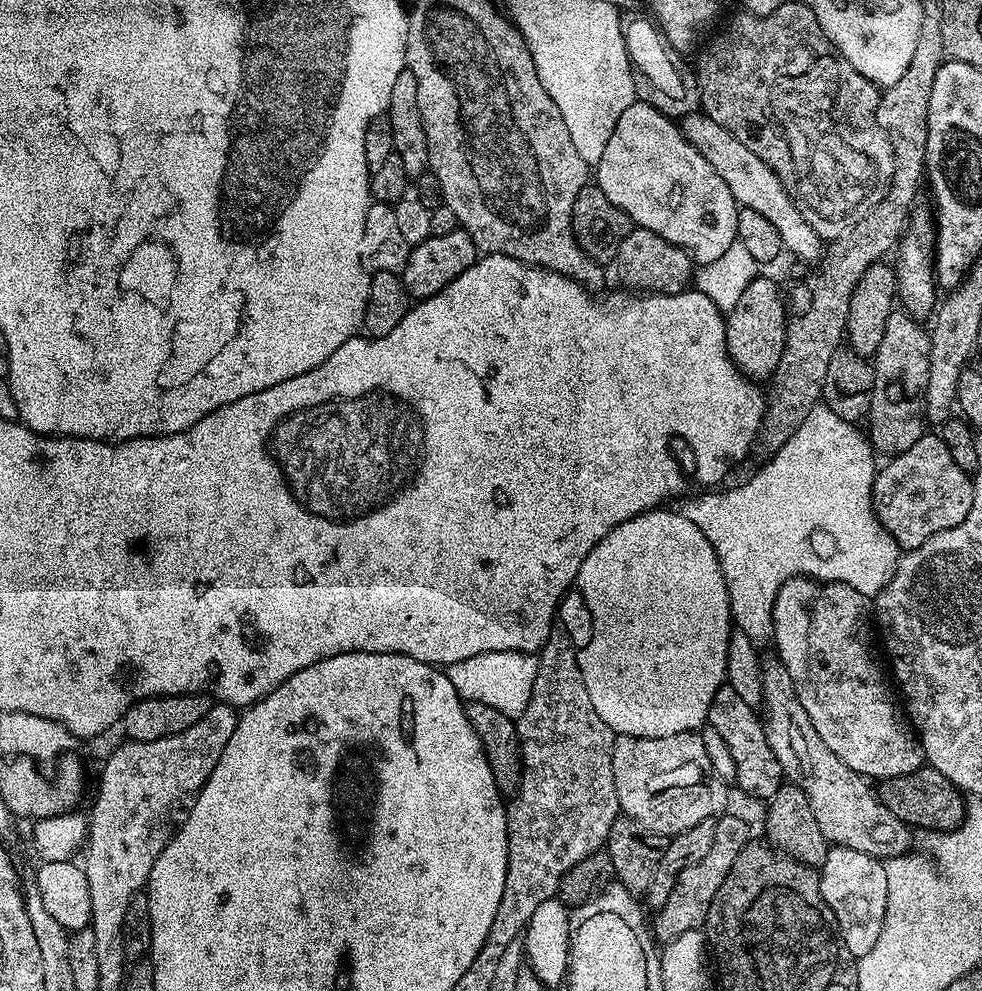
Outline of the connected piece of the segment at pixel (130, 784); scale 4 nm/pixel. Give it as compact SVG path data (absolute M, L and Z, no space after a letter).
M216 702L206 718L194 722L190 730L182 730L182 734L158 738L154 742L128 740L118 745L100 772L100 793L92 804L92 813L87 813L87 831L154 831L156 823L179 800L187 801L210 778L218 758L222 758L226 742L230 742L230 734L234 734L237 719L237 709Z

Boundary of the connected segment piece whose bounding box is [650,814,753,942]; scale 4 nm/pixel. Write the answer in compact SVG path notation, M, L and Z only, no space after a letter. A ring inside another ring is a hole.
M721 815L716 820L714 843L710 846L710 851L703 856L702 862L686 866L686 870L678 874L674 890L670 890L670 898L666 898L662 907L655 909L656 921L651 921L650 928L657 941L667 942L678 938L678 934L703 929L710 902L714 902L714 894L718 894L718 886L722 886L726 874L730 874L730 866L734 866L738 854L742 854L742 850L753 839L752 832L742 817L728 815Z

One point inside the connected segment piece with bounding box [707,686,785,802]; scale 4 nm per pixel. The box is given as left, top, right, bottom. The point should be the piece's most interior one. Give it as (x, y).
(757, 772)

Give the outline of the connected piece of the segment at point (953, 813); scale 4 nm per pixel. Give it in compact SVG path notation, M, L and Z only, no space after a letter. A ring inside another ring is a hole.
M930 766L902 774L898 778L879 781L878 795L894 818L912 830L924 828L927 833L953 832L964 821L965 795L950 782L950 778L946 778L946 774L938 774L938 770Z

